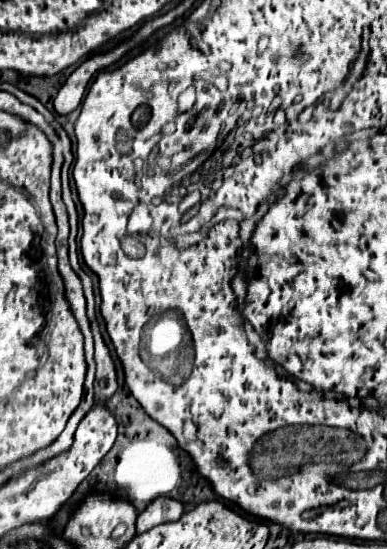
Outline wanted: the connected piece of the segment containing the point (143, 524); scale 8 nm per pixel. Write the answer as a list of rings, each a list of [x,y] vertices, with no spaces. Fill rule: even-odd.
[[[157,497],[157,501],[151,501],[137,517],[137,533],[143,533],[155,525],[177,521],[183,513],[183,503],[169,497]]]

